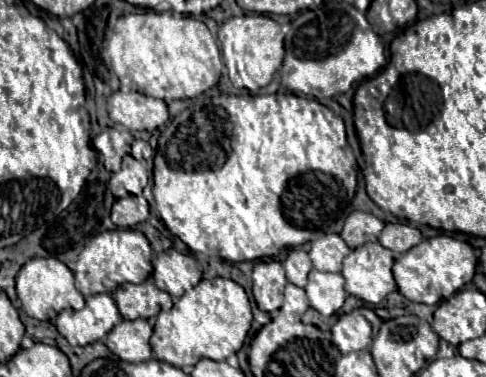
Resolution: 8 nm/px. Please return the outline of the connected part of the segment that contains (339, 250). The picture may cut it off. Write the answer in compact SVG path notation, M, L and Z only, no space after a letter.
M322 233L310 245L310 259L316 271L338 273L342 269L344 257L350 253L350 247L344 243L344 239L334 233Z

